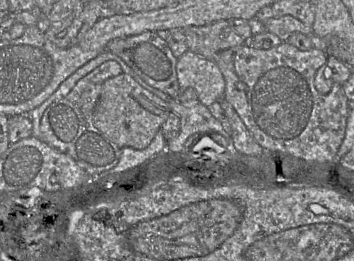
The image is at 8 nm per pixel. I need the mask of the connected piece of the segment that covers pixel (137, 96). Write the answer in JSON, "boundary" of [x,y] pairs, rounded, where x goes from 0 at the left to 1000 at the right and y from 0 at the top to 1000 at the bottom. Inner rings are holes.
{"boundary":[[[342,280],[294,314],[263,467],[268,487],[336,567],[401,575],[427,548],[477,433],[472,395],[407,341],[367,287]]]}

